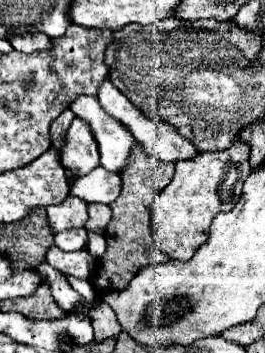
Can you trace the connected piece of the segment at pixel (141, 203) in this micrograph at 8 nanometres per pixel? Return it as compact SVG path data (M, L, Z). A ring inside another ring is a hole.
M137 143L133 147L133 155L129 155L129 163L119 171L121 175L121 195L109 205L113 209L113 217L105 227L105 239L107 239L107 251L99 265L95 265L93 277L89 277L89 283L93 285L97 295L103 295L105 291L121 291L129 285L129 281L145 267L157 265L167 261L159 251L155 251L155 241L151 237L151 219L149 219L149 207L159 191L171 181L175 171L175 165L169 165L165 161L153 159ZM129 167L129 171L127 171Z

